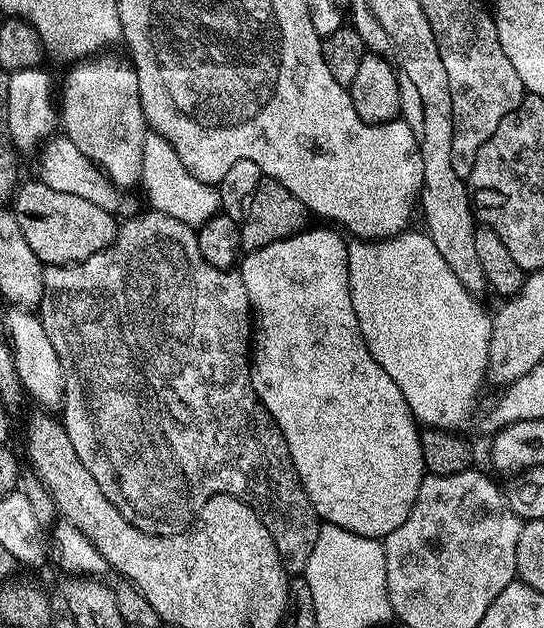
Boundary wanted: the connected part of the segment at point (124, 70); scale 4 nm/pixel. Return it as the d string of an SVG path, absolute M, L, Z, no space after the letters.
M85 59L74 67L73 71L69 75L69 82L65 85L65 95L63 97L63 105L60 104L60 124L65 124L63 129L64 136L71 139L71 143L75 143L75 147L79 147L79 151L83 151L83 155L87 159L93 162L98 169L109 179L110 182L118 190L129 189L134 184L135 186L141 180L141 172L143 171L143 143L145 142L145 134L147 132L147 126L145 123L145 116L143 115L143 103L141 102L141 96L139 95L139 79L137 78L136 71L128 64L120 65L117 61L97 61L101 59Z

